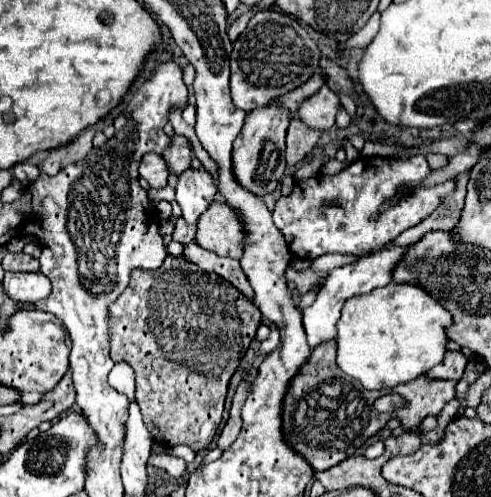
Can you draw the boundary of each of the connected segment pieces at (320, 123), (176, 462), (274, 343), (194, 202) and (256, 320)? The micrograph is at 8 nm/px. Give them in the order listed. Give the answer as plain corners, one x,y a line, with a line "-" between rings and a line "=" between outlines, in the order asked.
324,86
318,94
314,94
306,104
302,104
298,118
306,122
310,128
318,130
330,130
334,126
334,118
340,110
340,100
334,90
=
152,454
148,464
164,468
172,478
182,478
182,474
186,472
186,466
188,466
182,458
176,458
176,456
170,456
170,454
=
272,330
270,336
264,342
260,342
260,354
270,354
278,346
280,346
280,334
278,334
278,330
=
186,170
178,176
176,184
176,202
182,208
182,218
190,224
196,224
198,218
208,210
212,198
216,194
216,186
212,176
202,170
=
166,256
156,270
134,270
128,288
110,306
110,356
114,362
126,360
136,374
136,400
154,442
170,448
186,444
194,452
206,450
222,422
228,382
238,368
262,322
262,312
238,288
214,272
176,270
172,266
196,266
184,256

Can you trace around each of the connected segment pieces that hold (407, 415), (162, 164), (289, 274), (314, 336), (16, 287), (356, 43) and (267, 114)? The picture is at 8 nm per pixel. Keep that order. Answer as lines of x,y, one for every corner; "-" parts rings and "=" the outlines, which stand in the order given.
420,376
412,384
402,384
388,392
396,392
406,398
408,408
396,410
396,418
400,418
400,426
404,430
412,430
418,428
428,414
438,416
454,398
454,388
456,380
434,380
430,376
=
148,152
142,158
142,164
140,164
140,170
138,172
140,172
142,178
148,180
150,188
164,188
164,186
168,186
170,168
168,168
166,160
160,154
=
288,268
288,270
286,270
286,278
296,284
298,294
304,294
304,292
308,292
312,286
316,286
316,282
320,282
324,276
322,276
320,272
314,272
312,268
302,270
302,272
=
394,242
386,244
382,250
374,252
374,254
368,254
368,256
360,256
356,262
352,264
344,264
340,268
334,268
326,282
322,284
318,296
316,296
316,302
306,308
302,314
304,314
304,330
308,334
308,344
310,348
314,348
316,344
320,342
326,342
330,338
336,336
336,322
340,320
340,310
342,310
342,304
352,298
352,296
358,296
358,294
368,294
372,292
372,288
378,288
378,286
386,286
392,282
392,274
394,274
394,268
398,266
398,262
402,260
402,256
410,250
410,246
398,246
=
6,272
4,274
4,290
12,300
18,302
34,302
48,298
52,286
50,280
42,272
=
376,11
368,20
366,25
362,27
356,34
350,36
350,38
342,45
344,48
353,47
366,47
373,40
377,34
381,24
381,13
=
270,102
268,106
258,108
246,116
242,132
234,140
234,148
232,148
234,180
242,188
252,192
254,196
272,194
280,184
280,178
286,170
284,138
286,138
288,122
290,122
290,118
286,116
286,112
282,112
282,108
274,108
274,102

